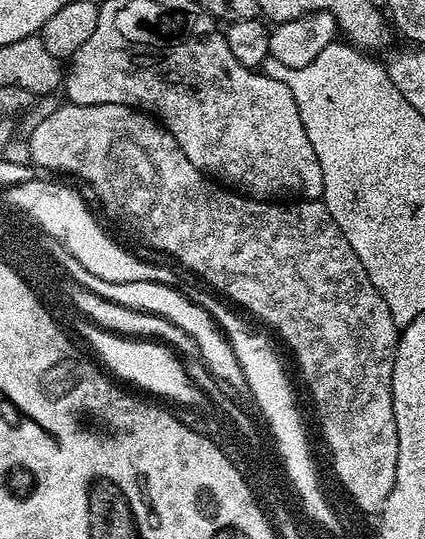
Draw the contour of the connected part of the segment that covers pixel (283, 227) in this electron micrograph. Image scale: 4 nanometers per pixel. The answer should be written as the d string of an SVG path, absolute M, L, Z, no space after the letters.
M61 104L57 110L51 112L45 119L40 120L33 130L28 131L29 155L28 161L32 165L45 170L58 170L61 174L74 174L82 178L91 189L97 193L97 198L113 210L118 206L125 213L125 218L137 229L137 234L149 246L170 254L170 259L176 260L181 266L193 271L202 283L208 284L218 295L224 296L230 303L238 302L245 310L250 310L257 318L262 318L269 326L274 326L281 333L281 338L293 349L297 357L297 366L309 385L309 394L317 405L317 418L321 421L321 434L329 445L329 454L333 457L333 470L341 481L341 486L353 497L352 505L358 511L366 510L367 513L376 515L381 505L387 500L391 488L395 484L395 468L399 464L399 432L395 428L395 408L393 407L393 369L395 368L395 352L397 351L397 340L399 327L391 316L391 308L387 308L387 300L379 296L375 284L371 284L371 276L367 276L367 268L355 256L355 248L347 244L347 236L335 224L331 212L327 212L324 201L321 200L258 200L250 198L232 188L226 188L220 181L214 180L191 160L179 148L179 144L164 126L156 118L140 111L134 110L132 106L123 104Z

